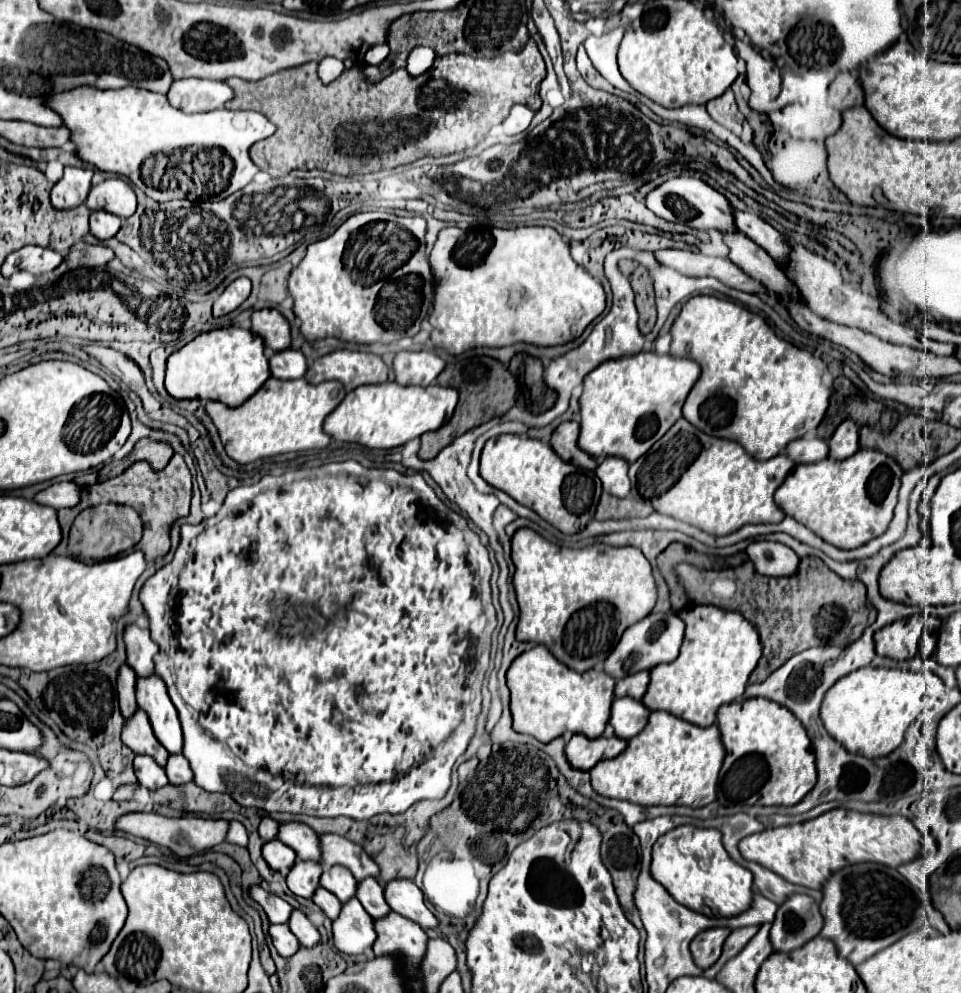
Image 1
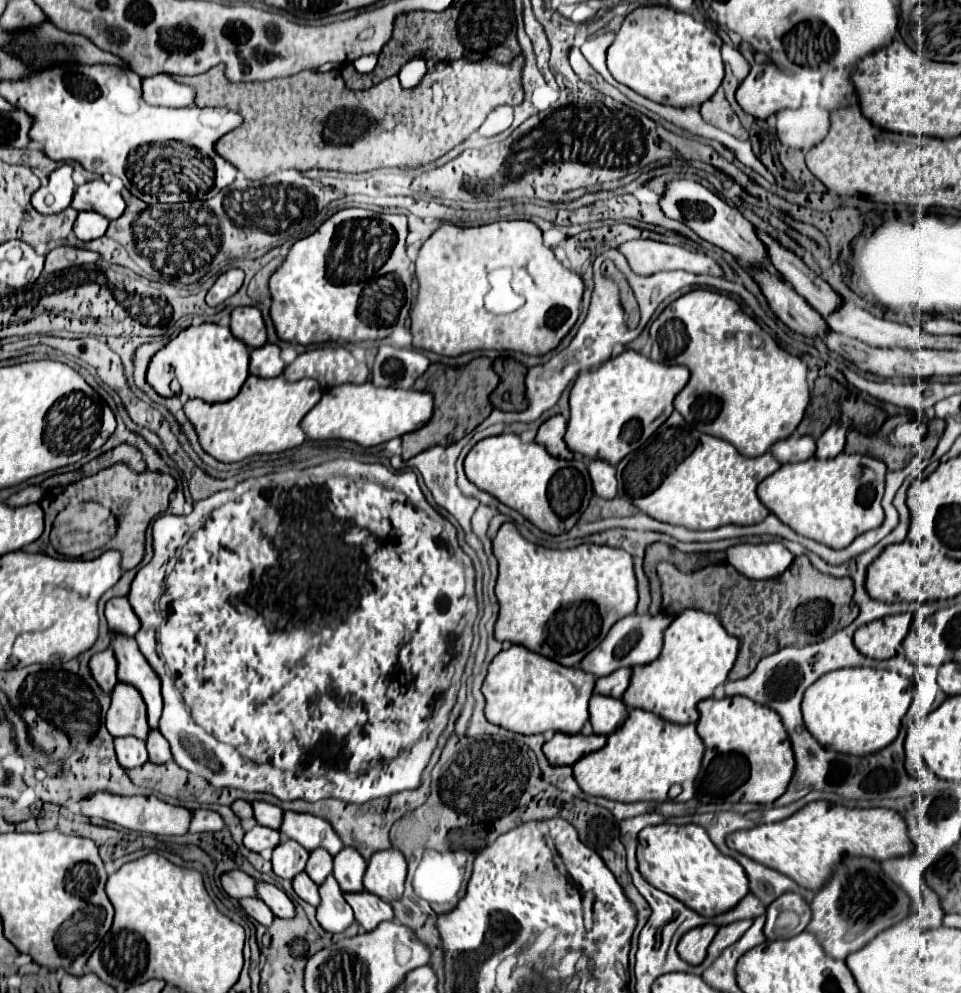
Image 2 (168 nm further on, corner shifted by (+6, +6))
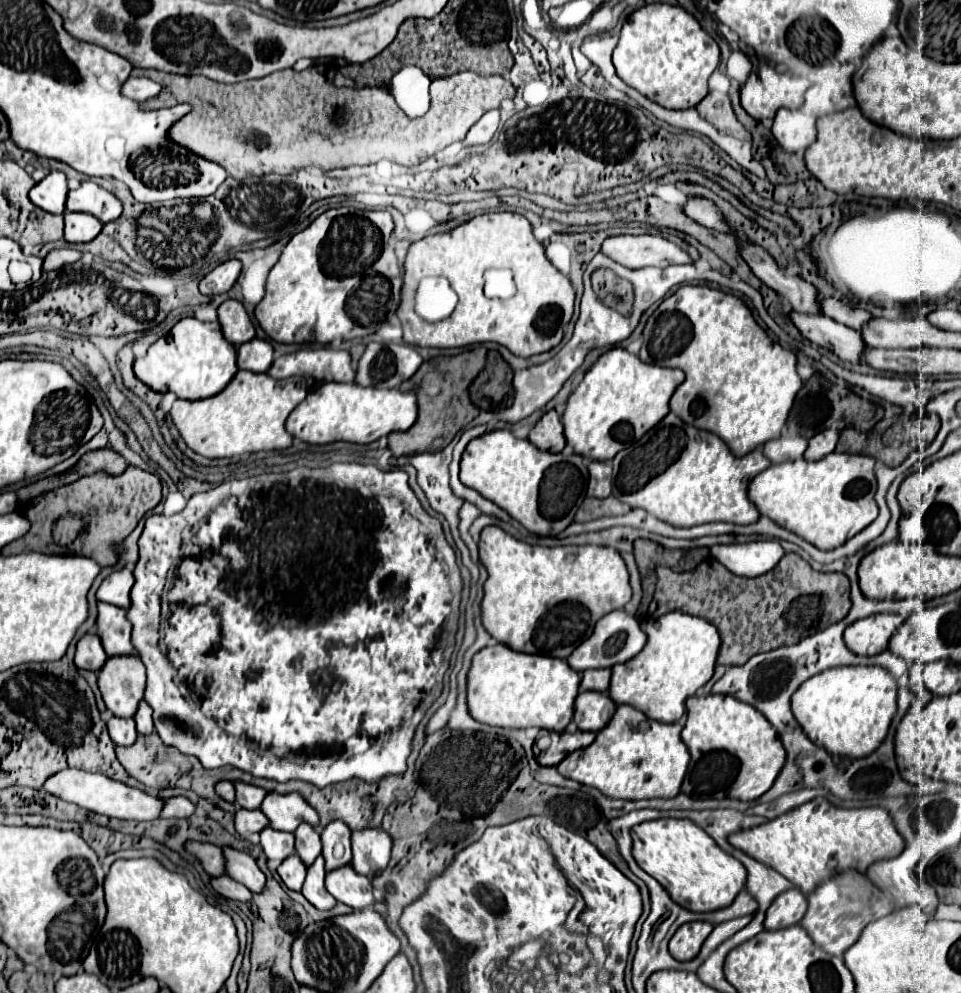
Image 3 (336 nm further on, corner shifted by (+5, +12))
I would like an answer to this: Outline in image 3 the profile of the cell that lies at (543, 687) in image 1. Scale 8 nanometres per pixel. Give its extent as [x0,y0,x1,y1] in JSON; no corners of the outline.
[466,643,580,731]

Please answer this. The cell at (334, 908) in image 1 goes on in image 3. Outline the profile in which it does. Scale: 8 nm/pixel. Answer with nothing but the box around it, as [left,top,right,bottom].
[276,855,306,891]

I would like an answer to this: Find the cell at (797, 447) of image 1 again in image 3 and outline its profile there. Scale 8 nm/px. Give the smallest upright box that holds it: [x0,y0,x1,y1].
[762,435,808,463]

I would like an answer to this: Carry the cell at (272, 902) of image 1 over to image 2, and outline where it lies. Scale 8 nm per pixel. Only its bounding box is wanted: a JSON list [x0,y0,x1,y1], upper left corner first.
[221,869,259,899]

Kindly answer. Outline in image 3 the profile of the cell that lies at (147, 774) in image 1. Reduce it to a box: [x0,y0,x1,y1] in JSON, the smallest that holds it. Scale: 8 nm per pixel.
[106,715,136,745]

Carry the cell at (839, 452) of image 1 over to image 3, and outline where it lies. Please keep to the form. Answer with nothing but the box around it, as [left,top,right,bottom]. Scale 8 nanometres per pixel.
[804,429,838,461]

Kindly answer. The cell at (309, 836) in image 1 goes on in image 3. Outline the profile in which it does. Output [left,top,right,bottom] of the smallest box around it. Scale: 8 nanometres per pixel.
[234,781,266,809]

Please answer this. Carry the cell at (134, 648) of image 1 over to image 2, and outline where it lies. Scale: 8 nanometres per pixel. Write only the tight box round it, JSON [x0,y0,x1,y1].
[105,597,141,637]

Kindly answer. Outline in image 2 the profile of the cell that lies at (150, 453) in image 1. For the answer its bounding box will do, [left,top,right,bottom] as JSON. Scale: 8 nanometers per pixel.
[81,443,147,477]

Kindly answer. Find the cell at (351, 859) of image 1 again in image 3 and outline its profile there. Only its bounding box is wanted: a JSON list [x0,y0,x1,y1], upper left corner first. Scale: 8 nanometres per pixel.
[260,791,318,833]

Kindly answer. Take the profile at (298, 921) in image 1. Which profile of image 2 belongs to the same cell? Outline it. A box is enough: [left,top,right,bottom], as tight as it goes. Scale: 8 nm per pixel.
[257,883,295,919]

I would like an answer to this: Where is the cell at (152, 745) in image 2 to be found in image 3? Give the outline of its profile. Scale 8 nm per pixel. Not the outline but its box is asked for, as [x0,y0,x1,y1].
[134,701,154,735]

